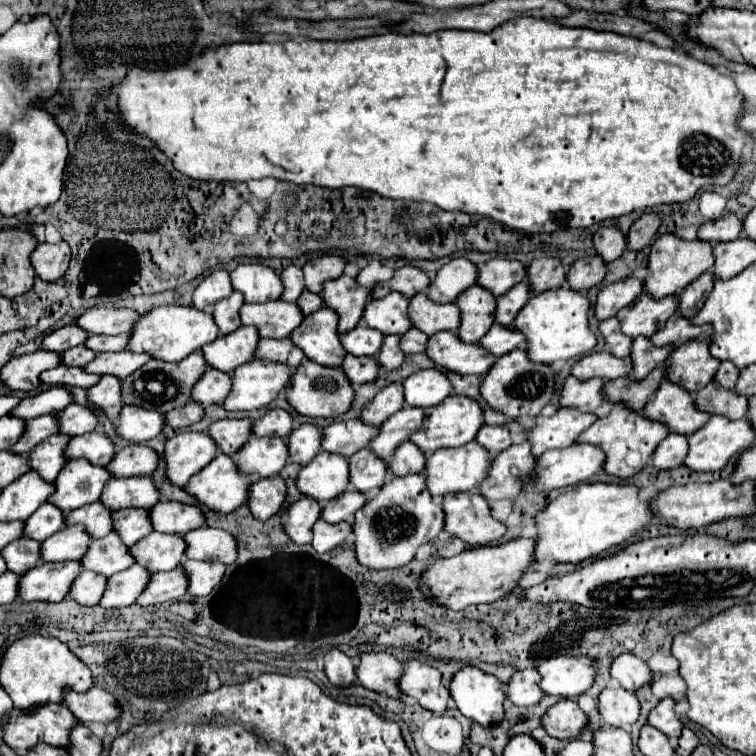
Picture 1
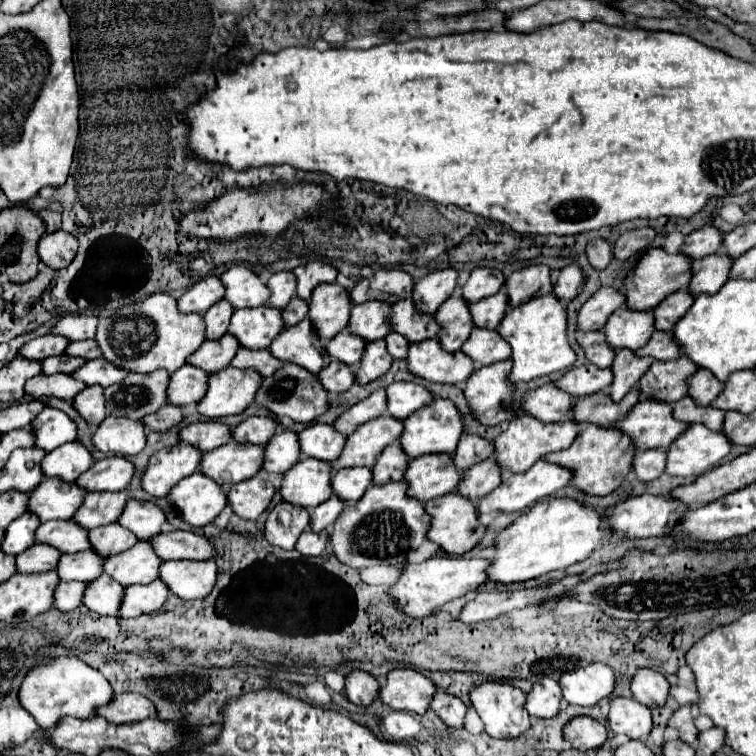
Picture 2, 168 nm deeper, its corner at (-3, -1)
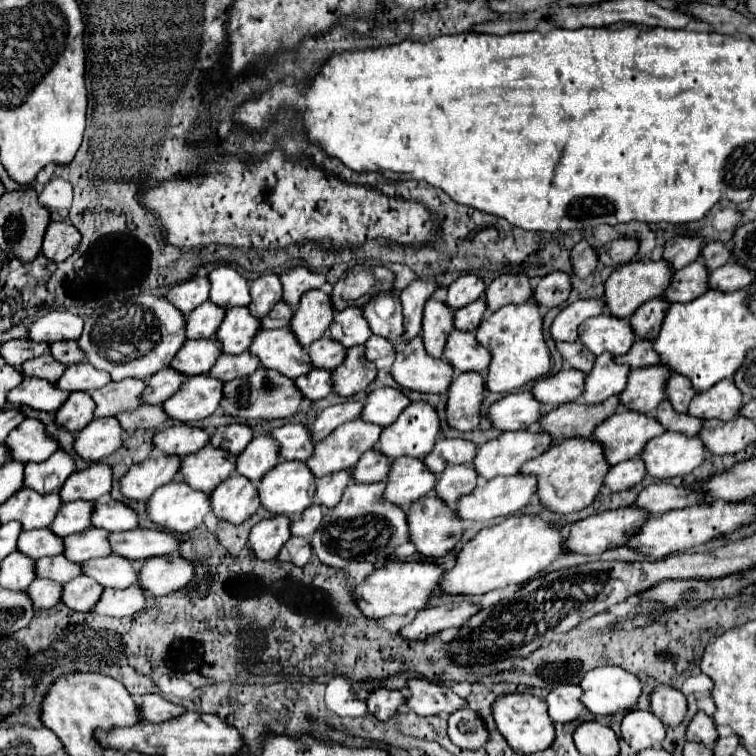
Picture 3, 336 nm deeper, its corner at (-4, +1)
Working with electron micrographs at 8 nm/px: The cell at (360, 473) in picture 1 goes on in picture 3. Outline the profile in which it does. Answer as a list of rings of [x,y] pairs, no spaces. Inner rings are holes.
[[[350,469],[338,471],[332,475],[326,475],[318,479],[318,493],[316,493],[316,503],[326,505],[326,507],[336,507],[340,497],[344,495],[346,487],[352,483],[352,473]]]

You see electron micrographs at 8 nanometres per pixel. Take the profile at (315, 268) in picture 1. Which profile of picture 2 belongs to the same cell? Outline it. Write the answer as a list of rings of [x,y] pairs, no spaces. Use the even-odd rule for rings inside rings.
[[[309,261],[305,265],[299,265],[293,269],[297,277],[297,297],[303,301],[309,301],[311,291],[321,283],[333,283],[337,277],[337,271],[331,265],[325,265],[321,261]]]

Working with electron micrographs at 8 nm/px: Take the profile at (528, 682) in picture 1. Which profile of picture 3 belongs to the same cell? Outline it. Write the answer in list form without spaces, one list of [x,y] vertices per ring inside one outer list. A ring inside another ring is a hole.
[[[558,685],[556,689],[552,689],[546,695],[546,705],[548,705],[548,715],[552,721],[560,721],[560,723],[568,723],[580,717],[584,705],[580,703],[580,695],[582,689],[578,685]]]

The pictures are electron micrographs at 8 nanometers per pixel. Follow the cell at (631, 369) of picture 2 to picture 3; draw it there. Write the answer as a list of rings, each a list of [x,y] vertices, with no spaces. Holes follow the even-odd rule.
[[[602,353],[596,357],[594,369],[586,377],[586,387],[582,393],[584,403],[602,403],[612,395],[620,395],[626,389],[630,367],[616,363],[612,353]]]

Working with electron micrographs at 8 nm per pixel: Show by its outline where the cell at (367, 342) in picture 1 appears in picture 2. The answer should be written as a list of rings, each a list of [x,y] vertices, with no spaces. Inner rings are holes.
[[[347,329],[337,333],[331,341],[325,343],[325,351],[331,359],[337,359],[349,367],[355,367],[365,351],[365,341],[357,335],[351,335]]]

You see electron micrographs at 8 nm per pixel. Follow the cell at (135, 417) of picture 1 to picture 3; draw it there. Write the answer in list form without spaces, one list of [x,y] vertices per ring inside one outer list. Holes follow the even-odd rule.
[[[116,417],[94,419],[76,435],[76,453],[88,461],[100,461],[124,447],[124,429]]]

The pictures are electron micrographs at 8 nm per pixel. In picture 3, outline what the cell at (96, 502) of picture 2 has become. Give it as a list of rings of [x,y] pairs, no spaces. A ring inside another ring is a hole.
[[[94,501],[64,503],[62,509],[58,511],[58,517],[50,525],[50,529],[54,533],[58,533],[60,537],[80,533],[80,531],[92,527],[92,513],[94,513]]]

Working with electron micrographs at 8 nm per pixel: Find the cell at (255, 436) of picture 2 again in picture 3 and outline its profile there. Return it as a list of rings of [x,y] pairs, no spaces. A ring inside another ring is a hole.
[[[232,423],[226,427],[218,427],[216,433],[212,435],[210,443],[230,449],[230,453],[242,453],[246,449],[246,445],[252,441],[252,437],[254,437],[254,429],[250,425]]]

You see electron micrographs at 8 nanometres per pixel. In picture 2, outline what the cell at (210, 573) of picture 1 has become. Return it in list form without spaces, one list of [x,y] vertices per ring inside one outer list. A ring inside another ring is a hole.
[[[165,561],[159,579],[181,599],[203,599],[215,585],[217,565],[215,561]]]

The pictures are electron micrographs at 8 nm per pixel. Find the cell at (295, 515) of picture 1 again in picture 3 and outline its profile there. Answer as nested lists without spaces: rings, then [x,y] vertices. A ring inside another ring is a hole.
[[[272,515],[260,521],[250,531],[250,545],[260,559],[274,559],[278,557],[284,543],[290,539],[290,525],[292,521],[286,515]]]

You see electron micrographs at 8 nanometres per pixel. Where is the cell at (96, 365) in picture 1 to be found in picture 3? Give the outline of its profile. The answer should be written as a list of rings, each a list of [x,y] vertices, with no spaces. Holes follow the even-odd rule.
[[[84,361],[84,363],[68,365],[64,375],[56,381],[56,387],[64,391],[94,391],[108,385],[110,381],[112,379],[106,371],[98,371],[94,369],[94,365]]]

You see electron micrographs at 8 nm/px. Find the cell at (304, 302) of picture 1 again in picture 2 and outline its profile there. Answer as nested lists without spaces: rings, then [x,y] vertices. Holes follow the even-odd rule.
[[[299,297],[291,299],[289,305],[283,309],[283,323],[285,325],[297,325],[307,317],[307,303]]]

